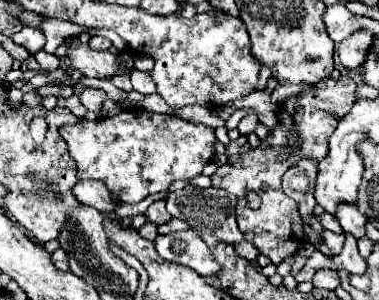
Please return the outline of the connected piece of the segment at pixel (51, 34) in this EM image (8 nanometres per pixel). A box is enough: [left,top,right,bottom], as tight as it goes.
[40,17,89,54]

